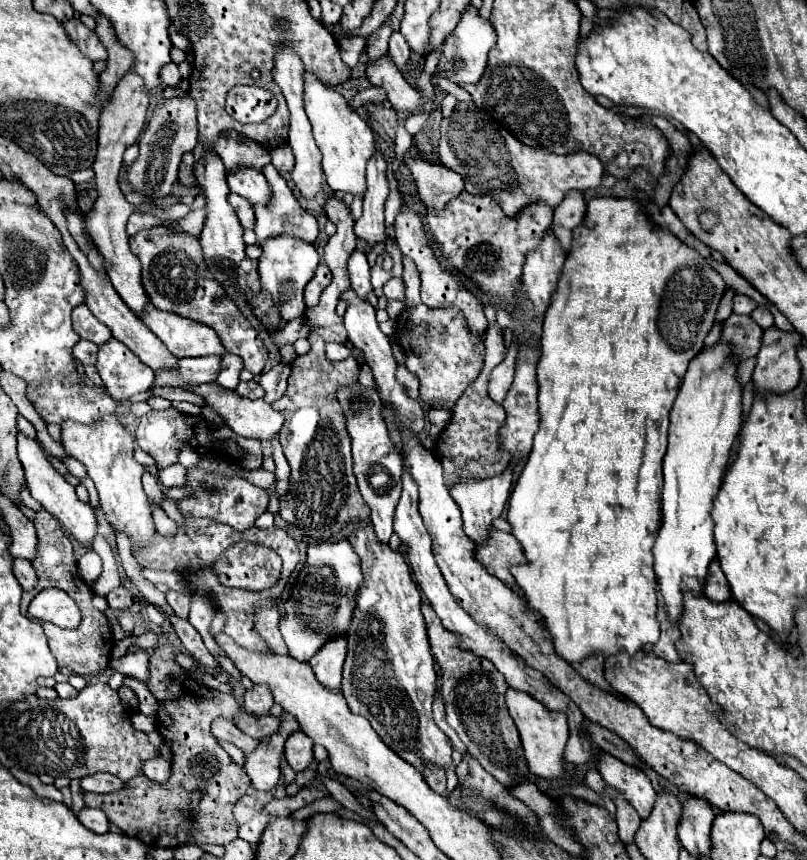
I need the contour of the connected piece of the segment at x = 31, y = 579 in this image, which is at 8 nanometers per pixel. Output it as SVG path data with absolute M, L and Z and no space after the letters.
M13 558L13 574L23 586L23 590L31 590L35 586L35 570L29 560L25 558Z

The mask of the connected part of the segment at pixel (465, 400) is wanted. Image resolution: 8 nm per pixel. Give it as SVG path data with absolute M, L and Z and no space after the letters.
M491 324L487 328L487 334L485 334L485 364L483 364L483 370L477 376L477 380L471 382L469 388L463 392L463 396L457 400L449 426L445 426L443 434L435 442L437 456L439 456L443 470L445 470L447 486L455 484L455 478L459 478L461 474L477 476L477 478L495 476L501 470L505 470L509 460L511 460L511 454L507 454L507 450L503 450L501 442L499 442L499 430L505 424L507 414L505 414L501 404L497 404L489 398L489 392L487 392L489 374L493 372L493 368L503 358L505 358L505 346L503 346L501 328L497 324Z

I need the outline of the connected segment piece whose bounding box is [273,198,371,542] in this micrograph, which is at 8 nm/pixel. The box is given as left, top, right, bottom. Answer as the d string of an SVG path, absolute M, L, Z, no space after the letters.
M329 198L325 204L327 218L337 226L335 236L325 244L323 260L333 272L331 284L323 290L321 302L315 308L305 310L305 318L311 326L309 342L311 350L305 356L295 358L291 364L289 386L283 398L273 402L273 408L283 412L285 424L279 432L279 442L283 446L283 454L291 466L291 488L283 500L279 500L281 518L289 524L301 528L313 542L329 542L335 534L343 532L351 522L367 520L371 510L365 504L357 480L353 476L351 464L351 438L347 434L347 418L337 400L339 386L351 386L357 382L359 364L355 358L347 358L341 362L331 362L325 354L327 342L347 344L347 330L343 326L343 318L337 316L335 306L339 296L351 286L347 262L355 250L357 236L353 232L353 218L343 200Z

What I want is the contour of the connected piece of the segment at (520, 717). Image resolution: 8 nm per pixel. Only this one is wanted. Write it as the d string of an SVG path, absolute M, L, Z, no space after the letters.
M513 688L507 690L507 706L511 718L519 728L529 772L545 780L561 780L565 776L565 764L567 764L565 762L565 744L569 738L567 716L563 712L549 712L541 702Z

